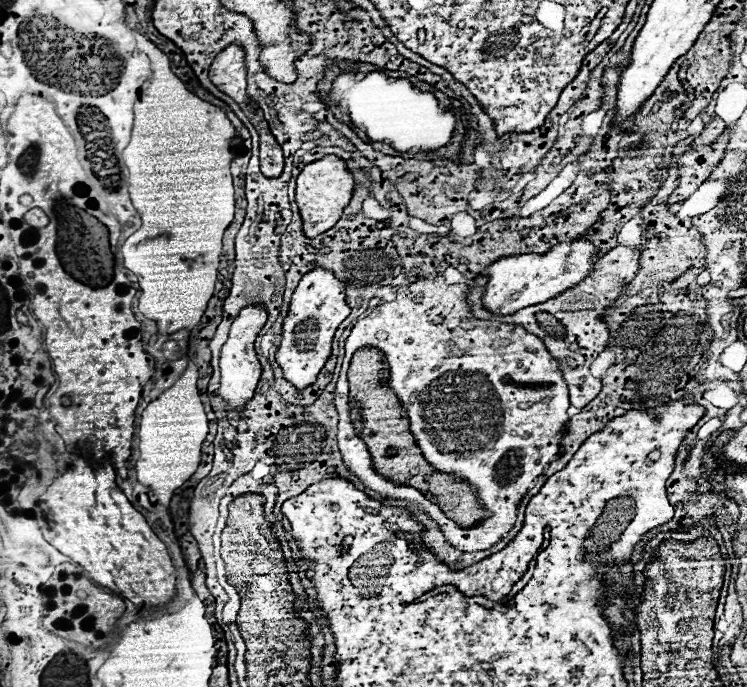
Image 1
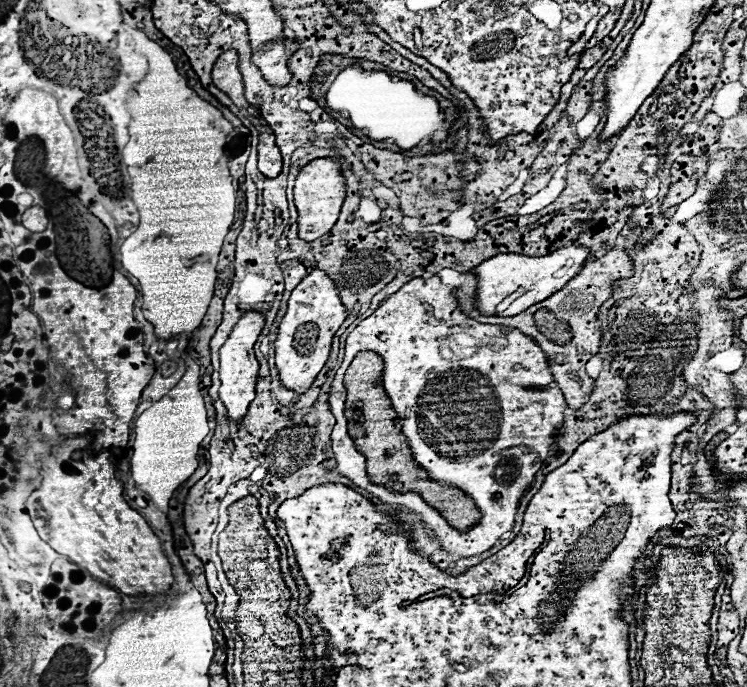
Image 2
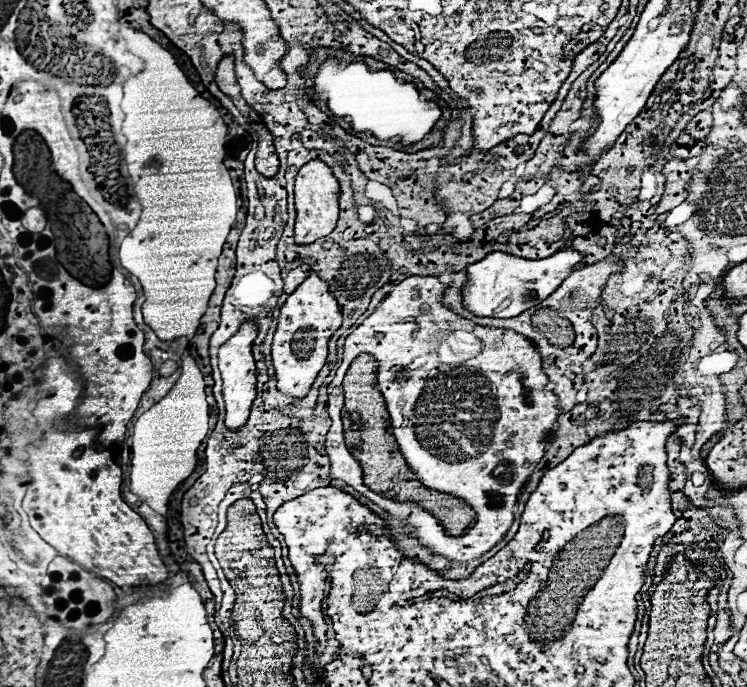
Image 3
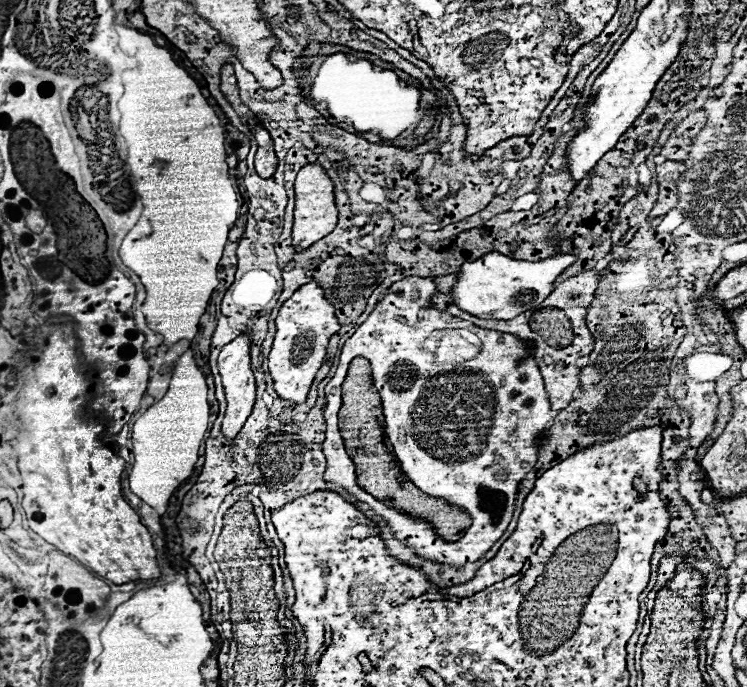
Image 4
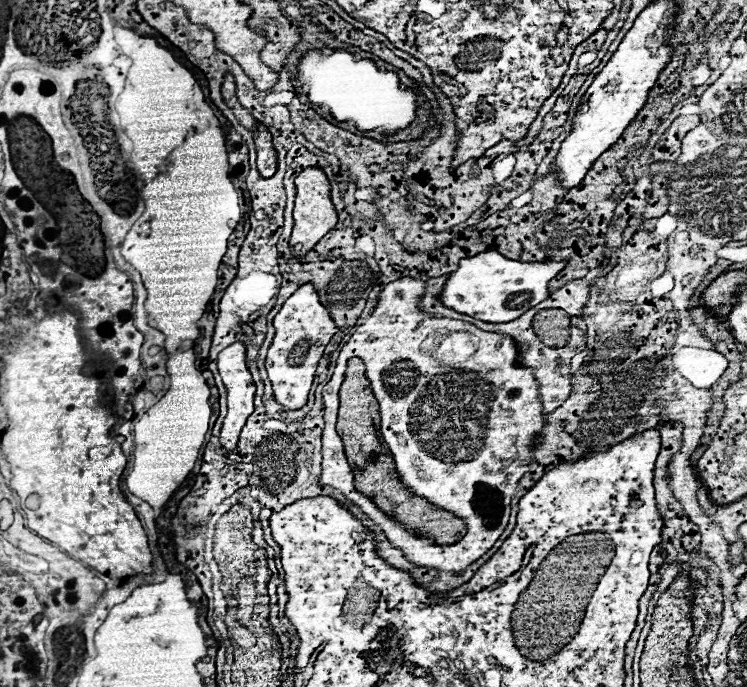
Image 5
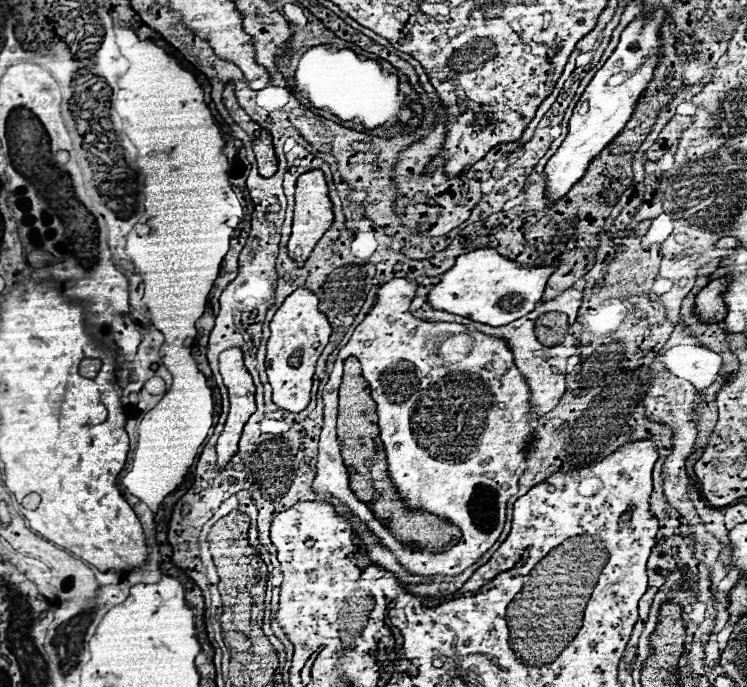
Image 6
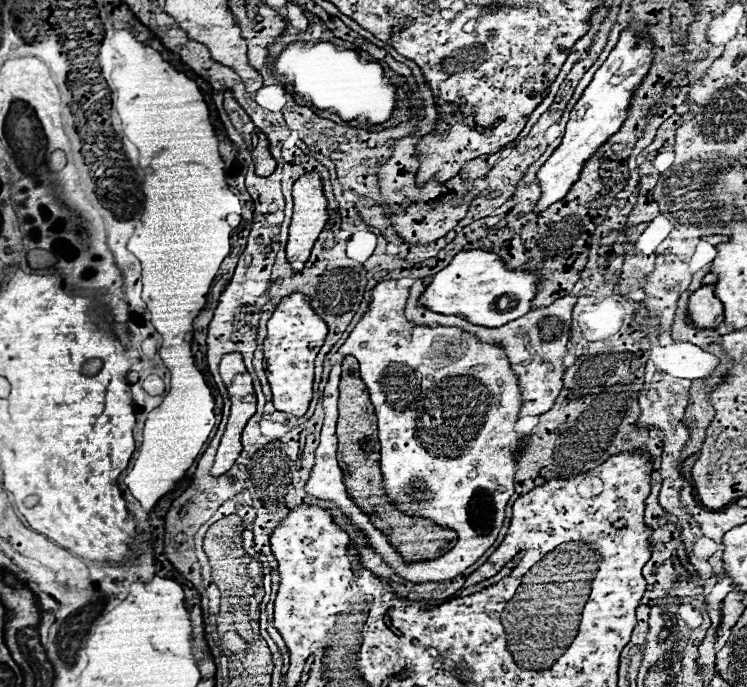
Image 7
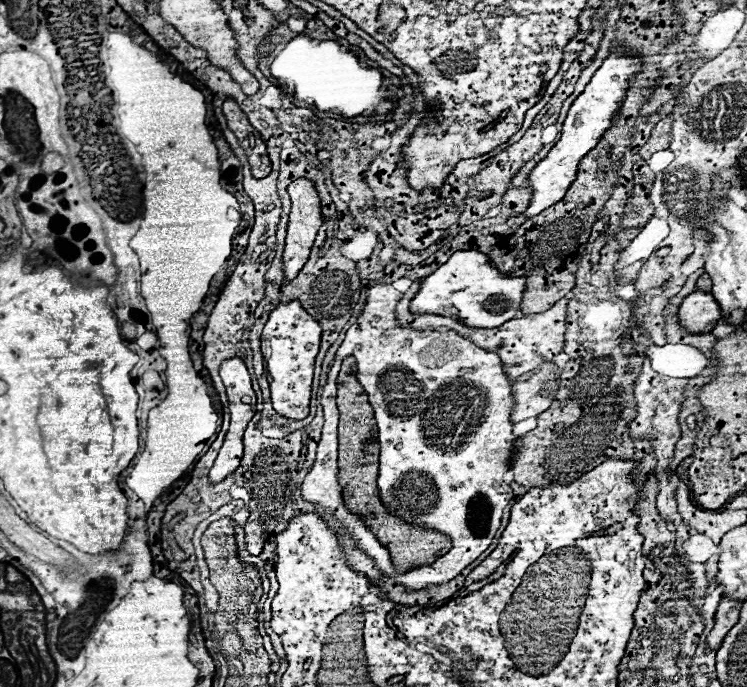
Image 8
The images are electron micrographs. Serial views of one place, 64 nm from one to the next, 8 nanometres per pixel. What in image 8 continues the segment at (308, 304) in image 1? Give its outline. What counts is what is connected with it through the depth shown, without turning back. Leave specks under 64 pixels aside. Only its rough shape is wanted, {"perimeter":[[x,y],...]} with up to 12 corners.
{"perimeter":[[298,300],[262,330],[274,410],[308,416],[322,328]]}

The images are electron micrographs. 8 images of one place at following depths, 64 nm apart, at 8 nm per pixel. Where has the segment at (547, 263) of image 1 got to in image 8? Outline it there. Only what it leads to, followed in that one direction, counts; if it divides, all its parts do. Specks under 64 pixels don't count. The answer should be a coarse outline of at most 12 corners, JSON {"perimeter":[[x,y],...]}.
{"perimeter":[[454,252],[422,278],[412,314],[464,326],[512,320],[524,278]]}

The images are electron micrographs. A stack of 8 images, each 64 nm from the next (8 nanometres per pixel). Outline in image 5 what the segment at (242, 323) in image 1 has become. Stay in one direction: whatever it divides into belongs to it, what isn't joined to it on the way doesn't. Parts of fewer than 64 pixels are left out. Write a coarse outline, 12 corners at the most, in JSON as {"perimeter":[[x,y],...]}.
{"perimeter":[[236,342],[218,354],[228,390],[222,450],[236,448],[254,412],[256,386],[246,348]]}

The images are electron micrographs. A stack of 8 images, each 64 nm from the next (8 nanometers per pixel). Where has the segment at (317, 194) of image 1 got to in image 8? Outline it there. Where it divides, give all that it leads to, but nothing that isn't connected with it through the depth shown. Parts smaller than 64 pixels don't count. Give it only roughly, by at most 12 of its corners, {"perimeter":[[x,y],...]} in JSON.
{"perimeter":[[314,182],[288,186],[292,200],[282,254],[284,278],[294,280],[322,224]]}

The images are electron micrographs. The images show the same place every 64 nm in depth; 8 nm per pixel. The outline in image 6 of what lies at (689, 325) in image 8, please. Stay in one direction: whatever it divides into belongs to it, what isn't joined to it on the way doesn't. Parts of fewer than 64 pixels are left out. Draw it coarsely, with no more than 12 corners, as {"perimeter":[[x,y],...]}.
{"perimeter":[[724,278],[696,294],[694,308],[702,322],[722,322],[726,304]]}

